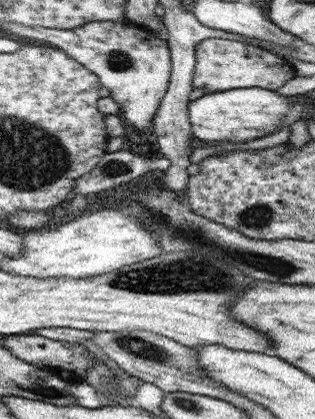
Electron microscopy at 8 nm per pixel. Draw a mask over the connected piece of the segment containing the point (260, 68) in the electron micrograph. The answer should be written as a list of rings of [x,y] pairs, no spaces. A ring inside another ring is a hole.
[[[208,38],[197,44],[192,86],[204,88],[208,94],[250,87],[276,91],[295,76],[295,69],[290,61],[264,47],[238,40]]]

